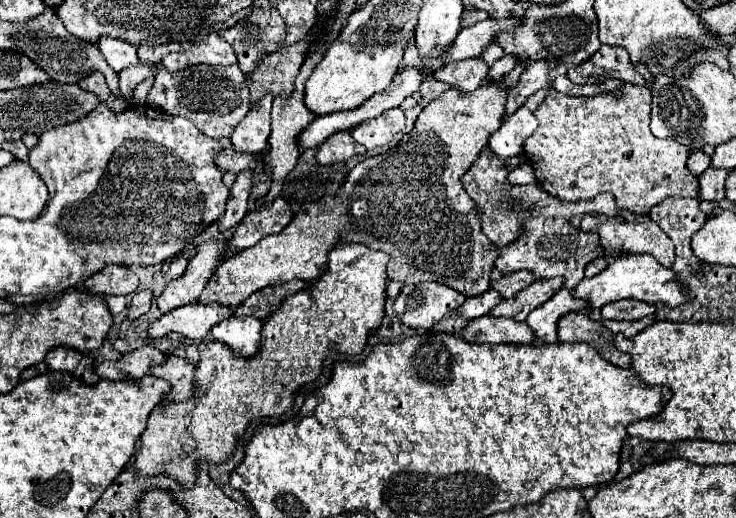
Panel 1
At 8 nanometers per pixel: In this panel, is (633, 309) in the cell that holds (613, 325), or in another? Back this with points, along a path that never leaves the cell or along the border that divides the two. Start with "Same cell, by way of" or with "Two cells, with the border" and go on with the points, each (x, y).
Two cells, with the border (601, 320), (640, 320), (645, 316), (656, 315)

